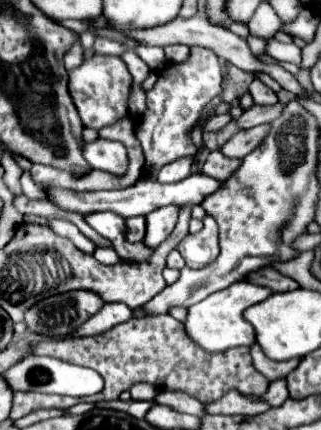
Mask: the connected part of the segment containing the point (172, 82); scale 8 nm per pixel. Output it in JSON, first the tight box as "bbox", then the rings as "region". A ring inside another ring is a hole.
{"bbox":[136,46,222,176],"region":[[[200,46],[190,48],[190,56],[180,64],[170,64],[158,72],[158,82],[148,92],[148,108],[144,116],[140,116],[140,124],[136,128],[138,140],[142,142],[146,164],[144,172],[148,176],[156,176],[164,164],[170,164],[182,156],[196,154],[196,146],[192,144],[188,130],[200,118],[202,108],[222,92],[222,70],[218,56]]]}

